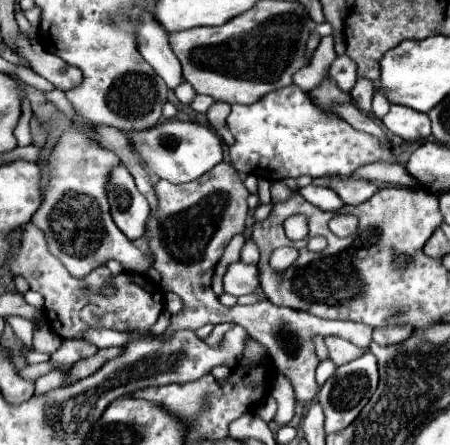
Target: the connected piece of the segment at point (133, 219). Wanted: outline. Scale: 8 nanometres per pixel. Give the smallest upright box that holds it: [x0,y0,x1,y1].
[108,164,150,240]

